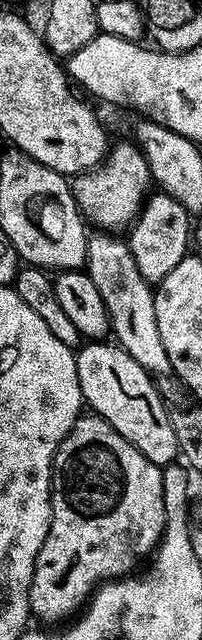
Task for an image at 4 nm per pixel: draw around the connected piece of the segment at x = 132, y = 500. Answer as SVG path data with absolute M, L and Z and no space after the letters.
M95 416L77 418L56 449L52 461L52 519L50 532L34 564L29 611L44 622L67 623L73 616L79 615L88 599L105 582L131 575L139 567L136 565L140 561L143 563L160 545L163 534L161 467L146 460L146 456L142 456L130 440L118 436L106 420Z

